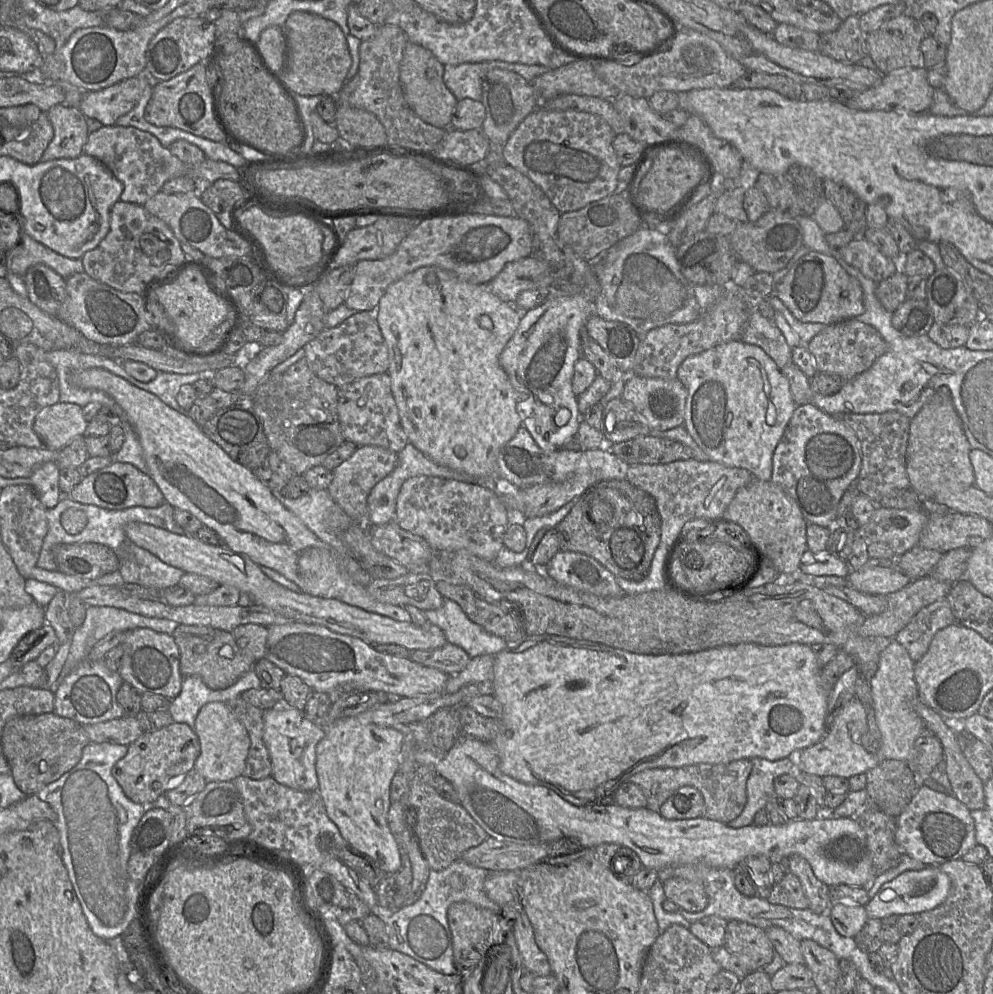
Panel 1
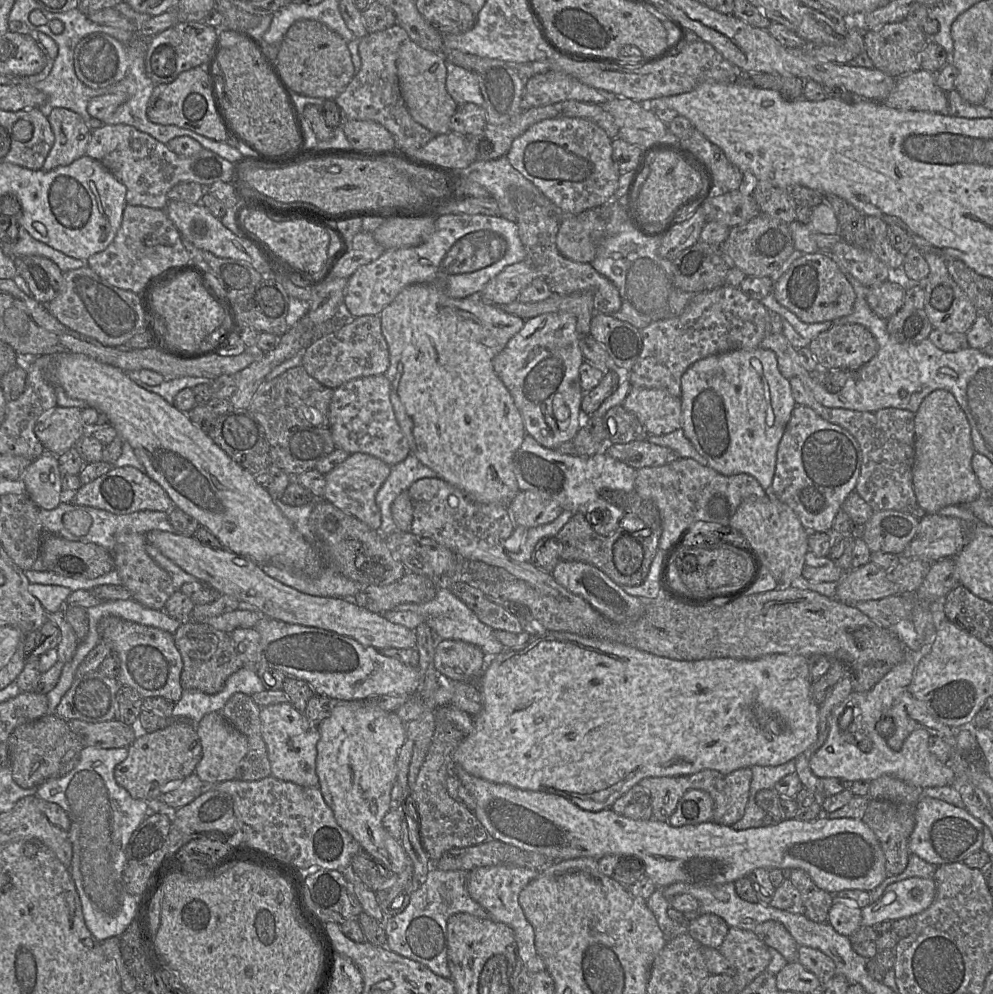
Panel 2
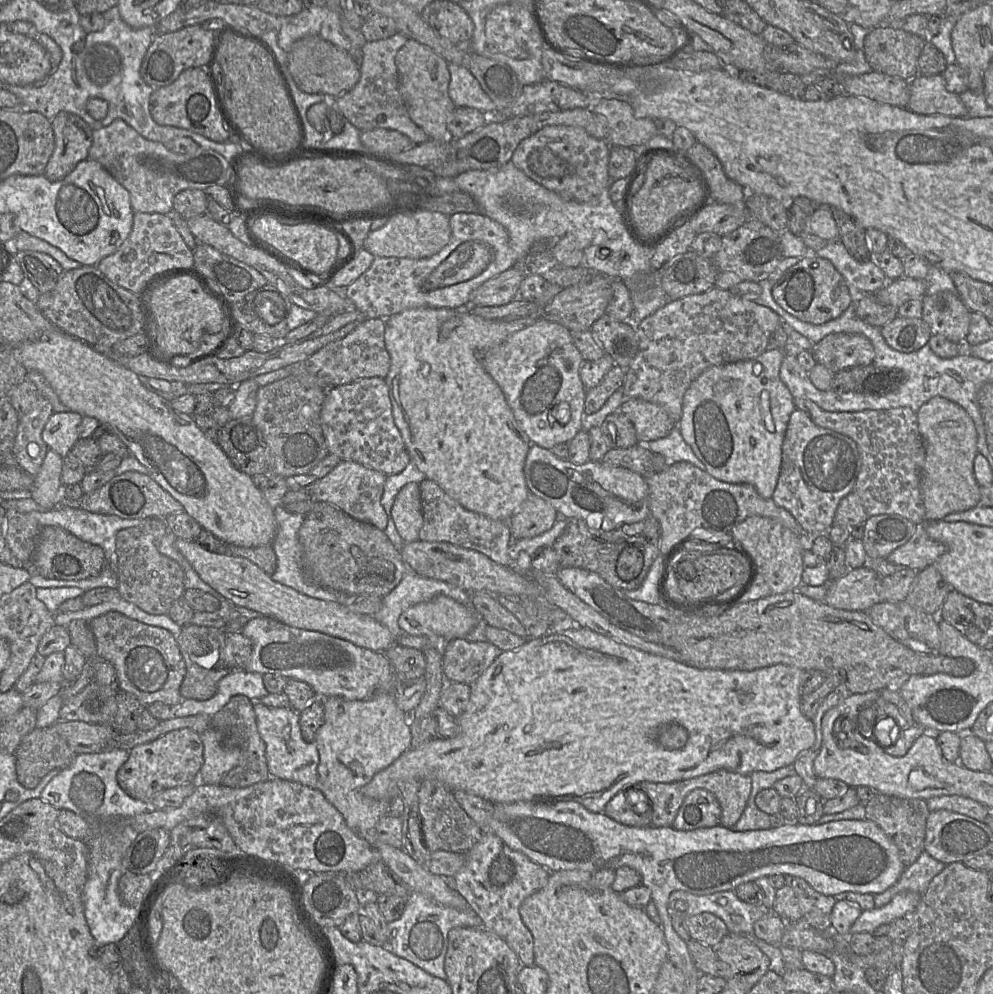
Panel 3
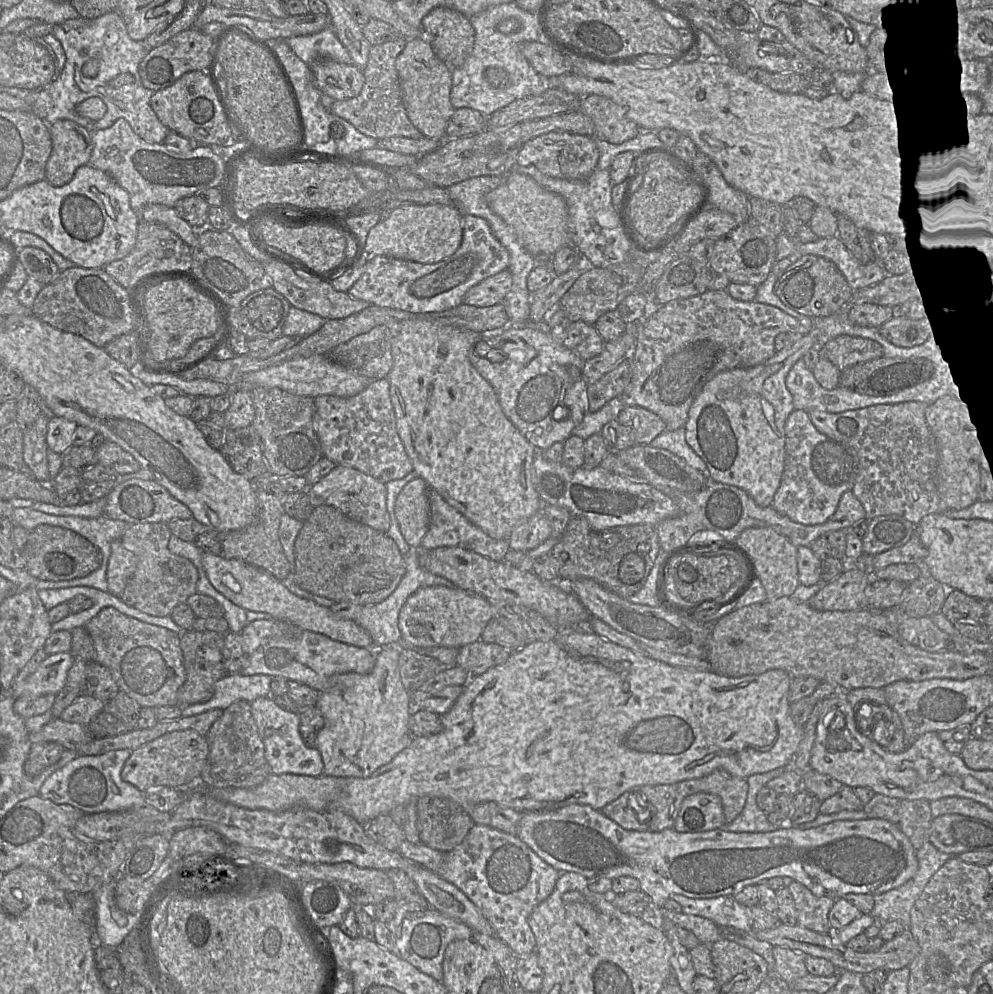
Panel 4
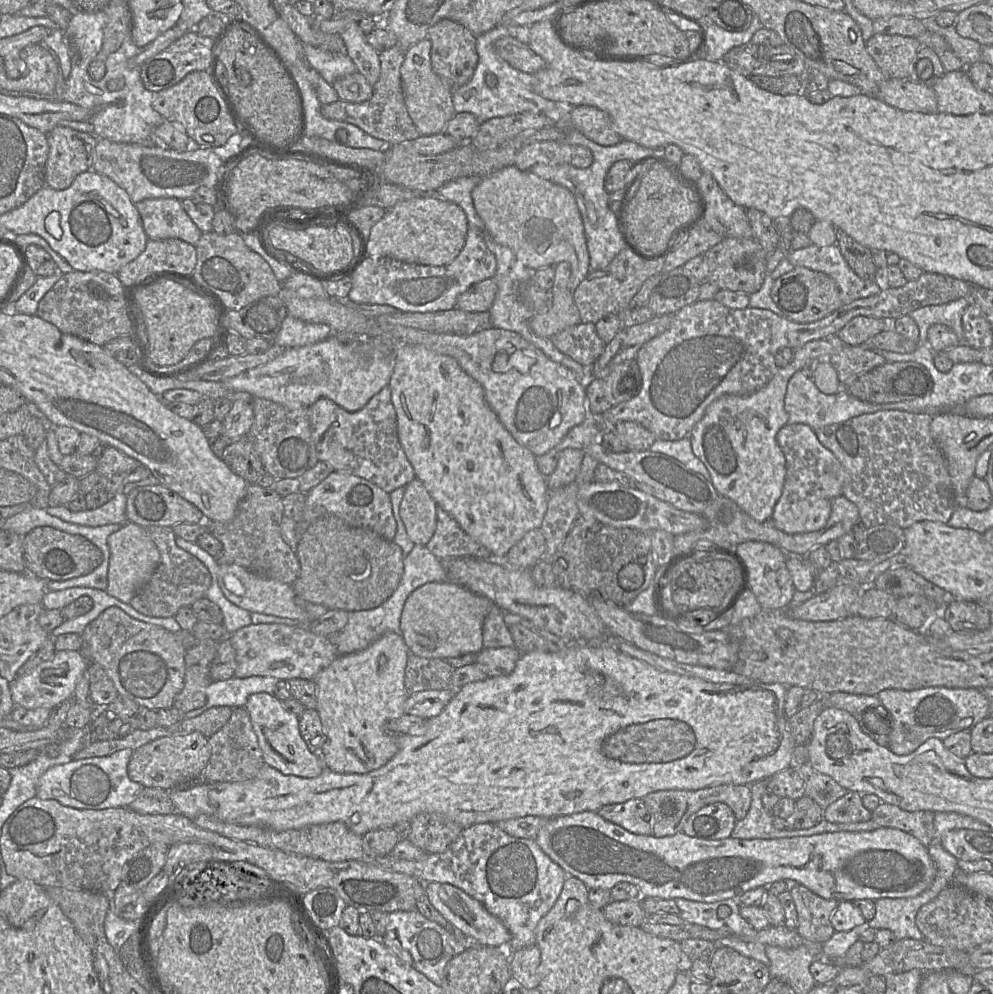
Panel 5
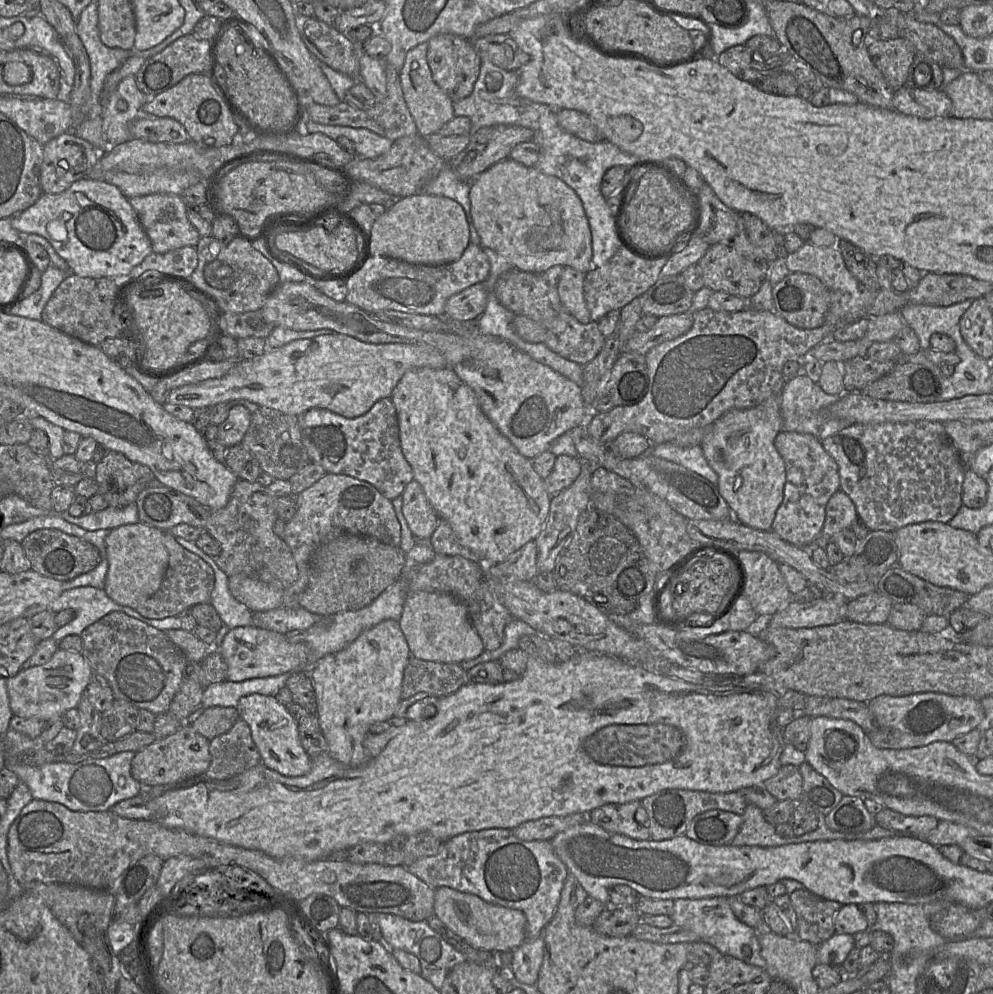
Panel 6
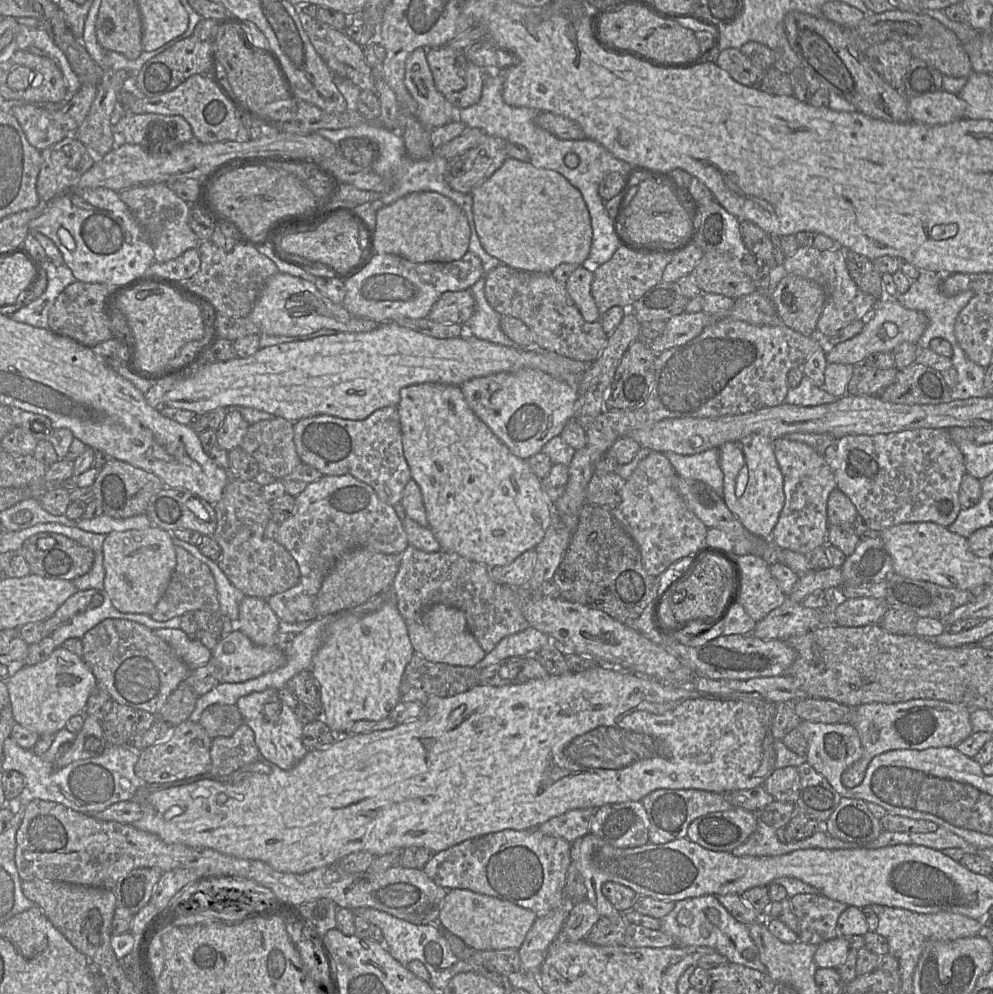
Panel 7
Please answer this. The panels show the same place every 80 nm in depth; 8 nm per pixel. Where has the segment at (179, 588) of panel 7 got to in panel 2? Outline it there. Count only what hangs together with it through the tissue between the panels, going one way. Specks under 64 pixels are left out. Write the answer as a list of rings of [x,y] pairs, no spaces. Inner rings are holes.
[[[120,534],[113,550],[115,571],[121,585],[124,586],[135,600],[152,610],[163,610],[169,597],[176,591],[172,578],[146,552],[147,539],[145,534]]]

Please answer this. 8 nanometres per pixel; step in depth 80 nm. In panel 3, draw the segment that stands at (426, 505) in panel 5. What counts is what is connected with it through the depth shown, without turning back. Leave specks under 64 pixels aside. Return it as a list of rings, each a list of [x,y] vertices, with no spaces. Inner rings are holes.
[[[419,483],[406,484],[395,497],[392,509],[395,527],[405,543],[419,539],[423,526],[422,501]]]

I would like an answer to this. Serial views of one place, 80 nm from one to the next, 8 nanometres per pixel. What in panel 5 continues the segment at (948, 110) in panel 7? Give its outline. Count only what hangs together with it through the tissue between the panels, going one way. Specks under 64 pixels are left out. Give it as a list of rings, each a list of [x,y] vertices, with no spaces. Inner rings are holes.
[[[885,78],[874,96],[905,112],[937,113],[937,98],[932,87],[914,83],[909,79]]]

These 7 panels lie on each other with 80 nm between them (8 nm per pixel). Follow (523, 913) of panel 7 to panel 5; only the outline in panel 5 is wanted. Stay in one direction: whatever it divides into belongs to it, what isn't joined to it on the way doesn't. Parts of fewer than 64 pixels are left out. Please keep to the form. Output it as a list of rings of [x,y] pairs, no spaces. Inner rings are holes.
[[[430,882],[424,884],[424,891],[432,906],[455,928],[467,936],[472,943],[505,949],[511,934],[497,917],[489,913],[484,906],[465,893],[448,883]]]

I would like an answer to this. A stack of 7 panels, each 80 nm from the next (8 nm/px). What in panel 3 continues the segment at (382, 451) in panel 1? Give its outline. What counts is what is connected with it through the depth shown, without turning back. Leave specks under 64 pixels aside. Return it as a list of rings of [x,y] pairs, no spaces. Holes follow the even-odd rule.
[[[341,461],[322,479],[317,479],[310,491],[315,502],[335,505],[352,518],[371,524],[381,531],[387,527],[387,514],[381,504],[381,497],[387,476],[354,461]]]

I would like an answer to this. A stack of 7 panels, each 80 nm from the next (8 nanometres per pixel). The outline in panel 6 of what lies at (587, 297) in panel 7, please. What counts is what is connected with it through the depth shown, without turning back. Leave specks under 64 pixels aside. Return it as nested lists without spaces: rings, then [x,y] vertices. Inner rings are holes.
[[[564,266],[556,285],[563,306],[582,324],[591,322],[583,292],[585,276],[572,267]]]

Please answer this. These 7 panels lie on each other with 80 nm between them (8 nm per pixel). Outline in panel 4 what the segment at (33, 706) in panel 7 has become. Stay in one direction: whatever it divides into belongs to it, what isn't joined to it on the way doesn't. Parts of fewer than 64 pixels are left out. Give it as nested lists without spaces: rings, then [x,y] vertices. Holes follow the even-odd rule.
[[[71,652],[49,655],[22,684],[19,695],[57,695],[67,685],[67,674],[74,662]]]

